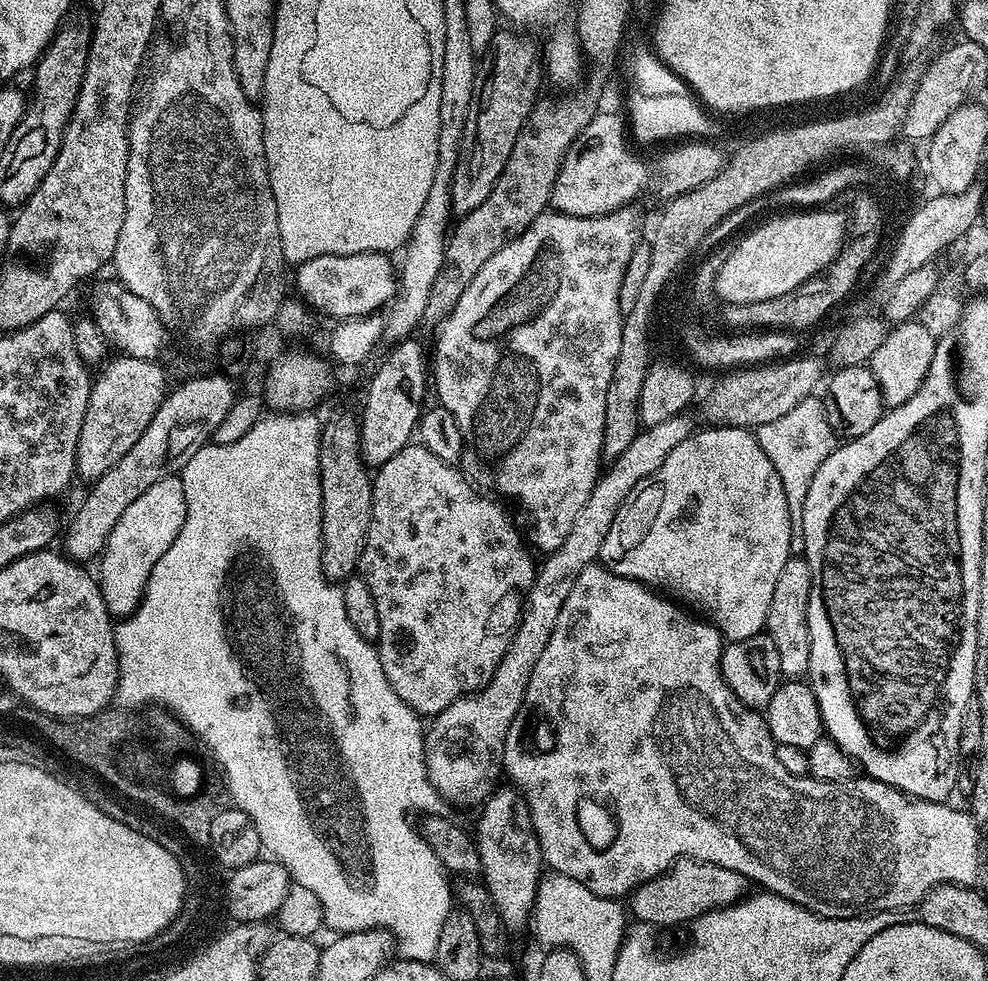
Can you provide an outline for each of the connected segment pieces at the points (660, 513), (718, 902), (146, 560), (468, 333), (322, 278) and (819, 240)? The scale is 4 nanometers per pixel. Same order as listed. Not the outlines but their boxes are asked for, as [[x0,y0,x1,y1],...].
[[599,426,790,642],[630,858,749,928],[98,475,185,619],[430,206,642,554],[295,252,398,321],[714,210,846,306]]

